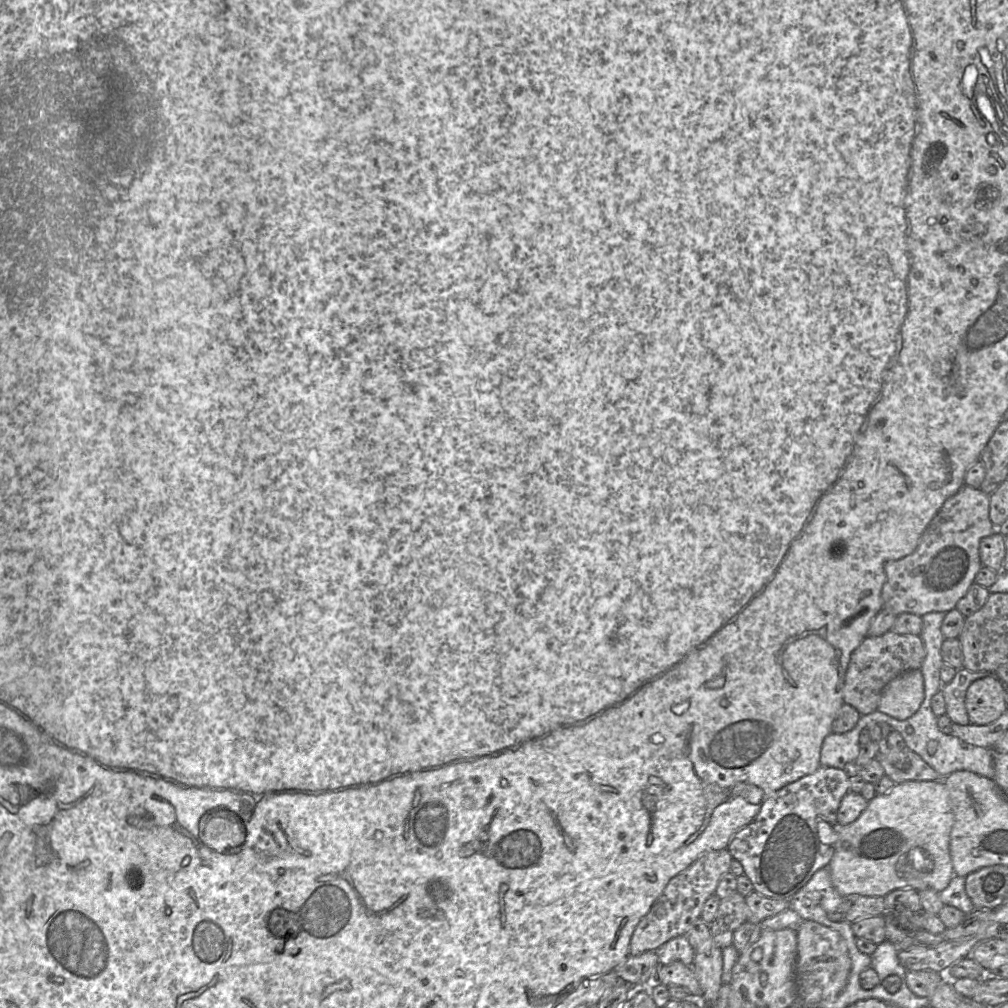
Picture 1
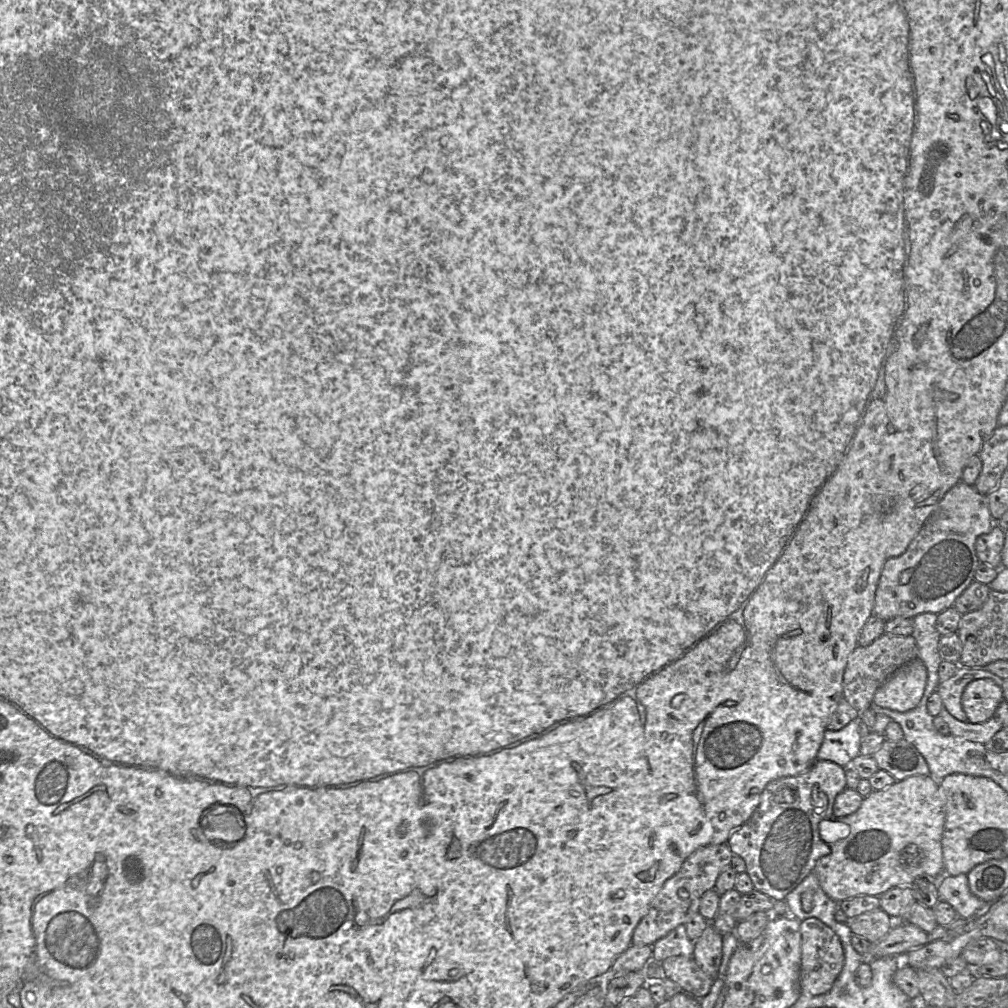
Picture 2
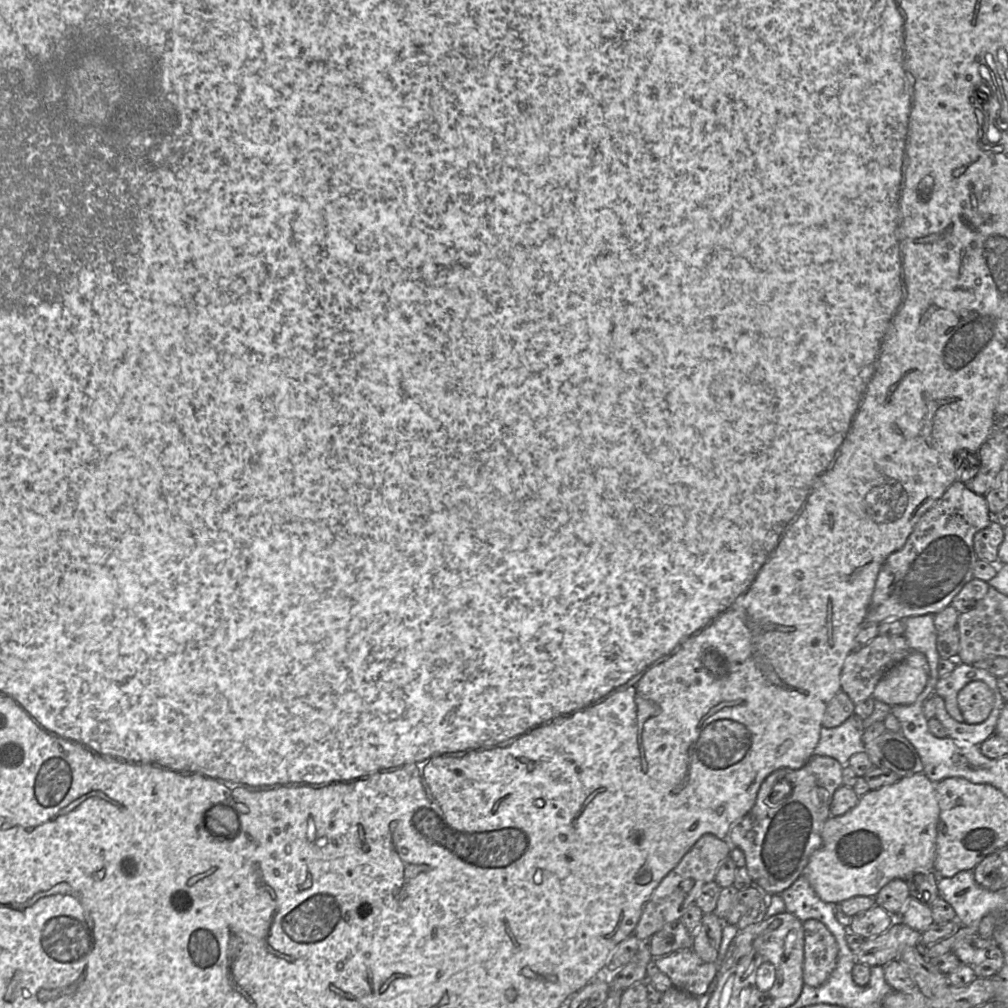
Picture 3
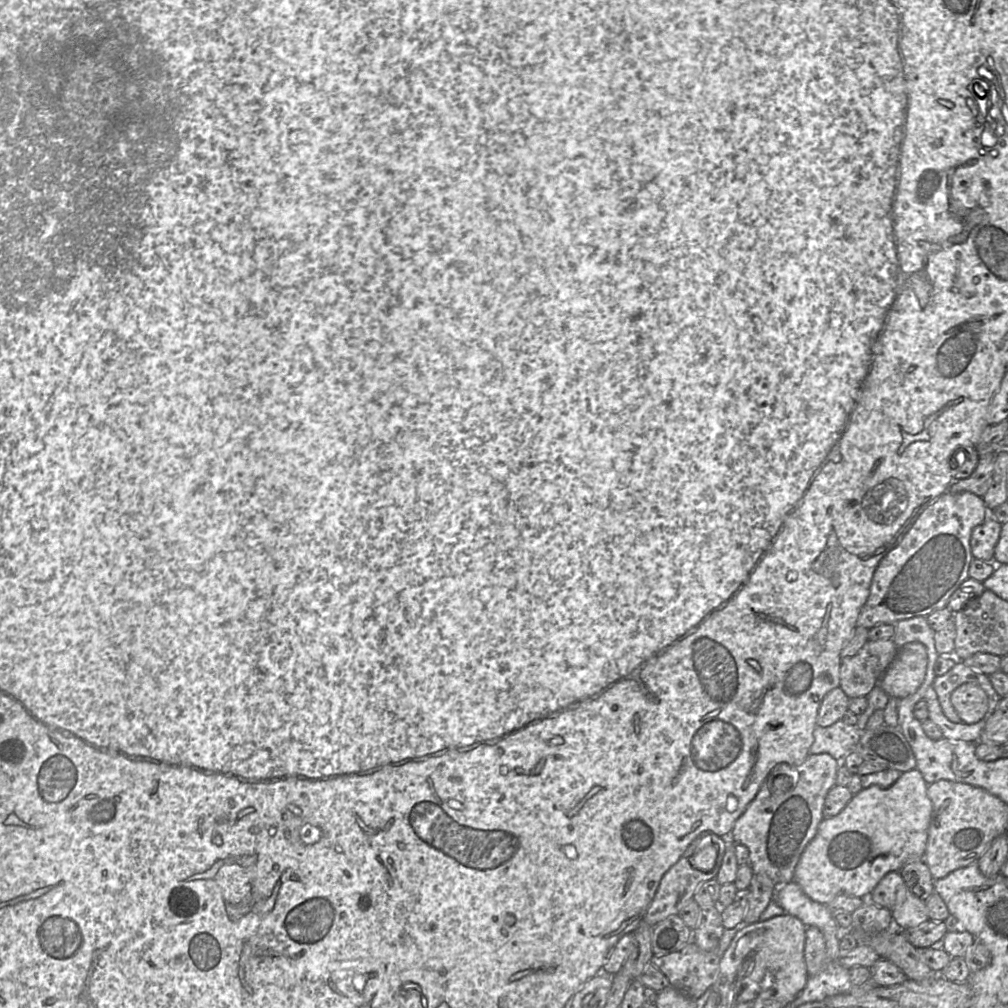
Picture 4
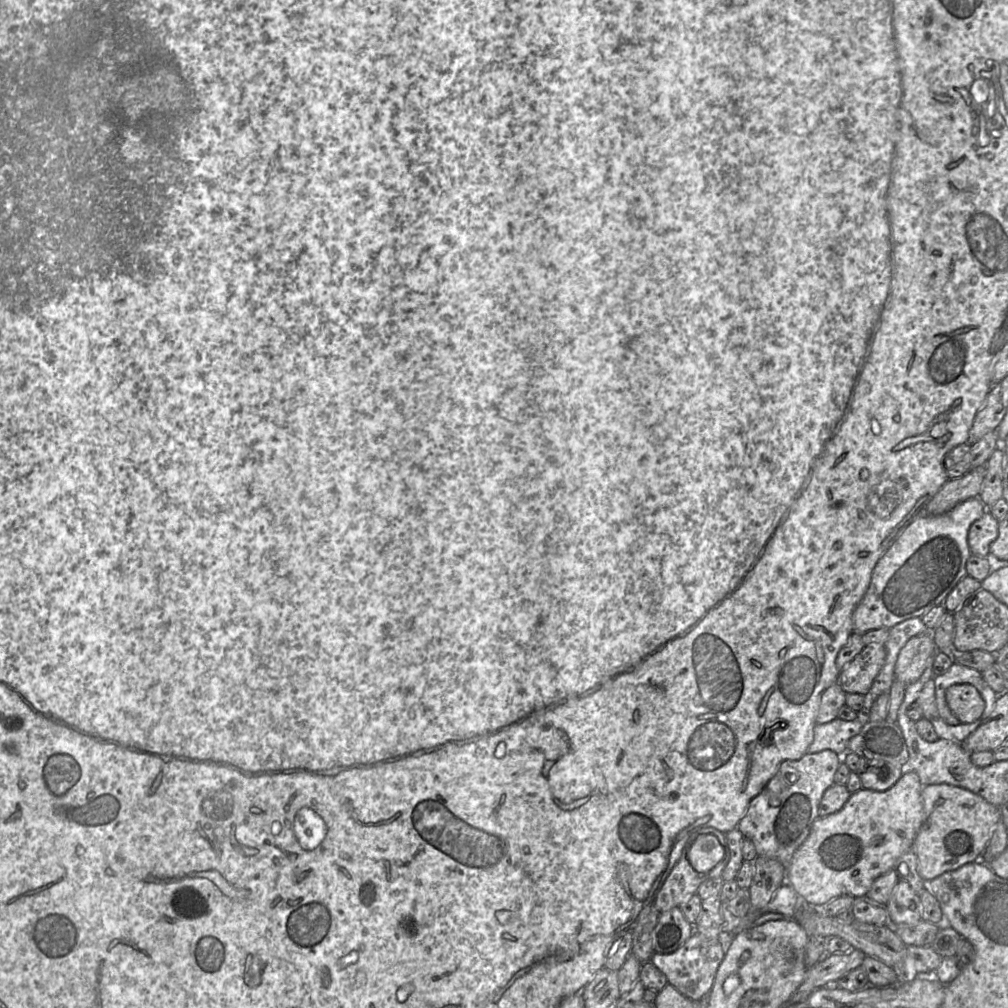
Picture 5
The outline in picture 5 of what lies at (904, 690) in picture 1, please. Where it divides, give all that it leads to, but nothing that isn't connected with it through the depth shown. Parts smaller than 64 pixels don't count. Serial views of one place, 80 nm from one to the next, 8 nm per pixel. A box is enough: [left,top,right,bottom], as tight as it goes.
[895,631,936,685]

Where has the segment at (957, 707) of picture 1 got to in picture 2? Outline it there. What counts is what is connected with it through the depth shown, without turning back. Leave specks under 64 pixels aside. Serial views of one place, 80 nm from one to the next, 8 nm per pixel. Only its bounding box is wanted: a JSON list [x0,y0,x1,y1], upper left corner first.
[936,664,1003,723]

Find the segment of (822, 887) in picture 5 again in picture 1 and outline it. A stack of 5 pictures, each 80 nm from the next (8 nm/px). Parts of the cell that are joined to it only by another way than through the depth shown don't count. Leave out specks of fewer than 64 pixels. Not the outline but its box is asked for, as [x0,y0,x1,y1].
[818,781,955,897]

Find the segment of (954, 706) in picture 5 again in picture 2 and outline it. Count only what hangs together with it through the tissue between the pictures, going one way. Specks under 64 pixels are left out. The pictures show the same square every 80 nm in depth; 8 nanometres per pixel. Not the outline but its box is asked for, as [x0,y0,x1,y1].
[961,679,1003,724]

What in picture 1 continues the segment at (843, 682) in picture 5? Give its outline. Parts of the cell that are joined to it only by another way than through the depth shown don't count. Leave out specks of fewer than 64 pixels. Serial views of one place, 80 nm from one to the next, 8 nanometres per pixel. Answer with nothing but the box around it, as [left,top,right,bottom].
[844,631,926,715]

